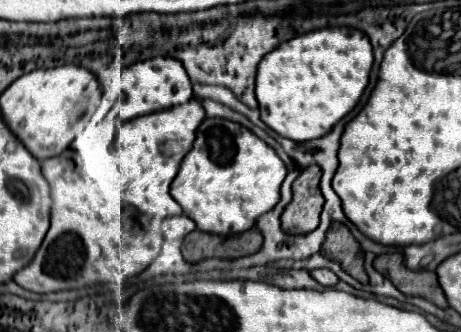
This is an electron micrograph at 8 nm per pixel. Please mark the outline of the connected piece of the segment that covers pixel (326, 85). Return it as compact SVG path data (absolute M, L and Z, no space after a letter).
M334 26L296 36L268 52L258 64L256 98L262 122L294 142L320 138L358 104L370 70L372 44L356 28Z

